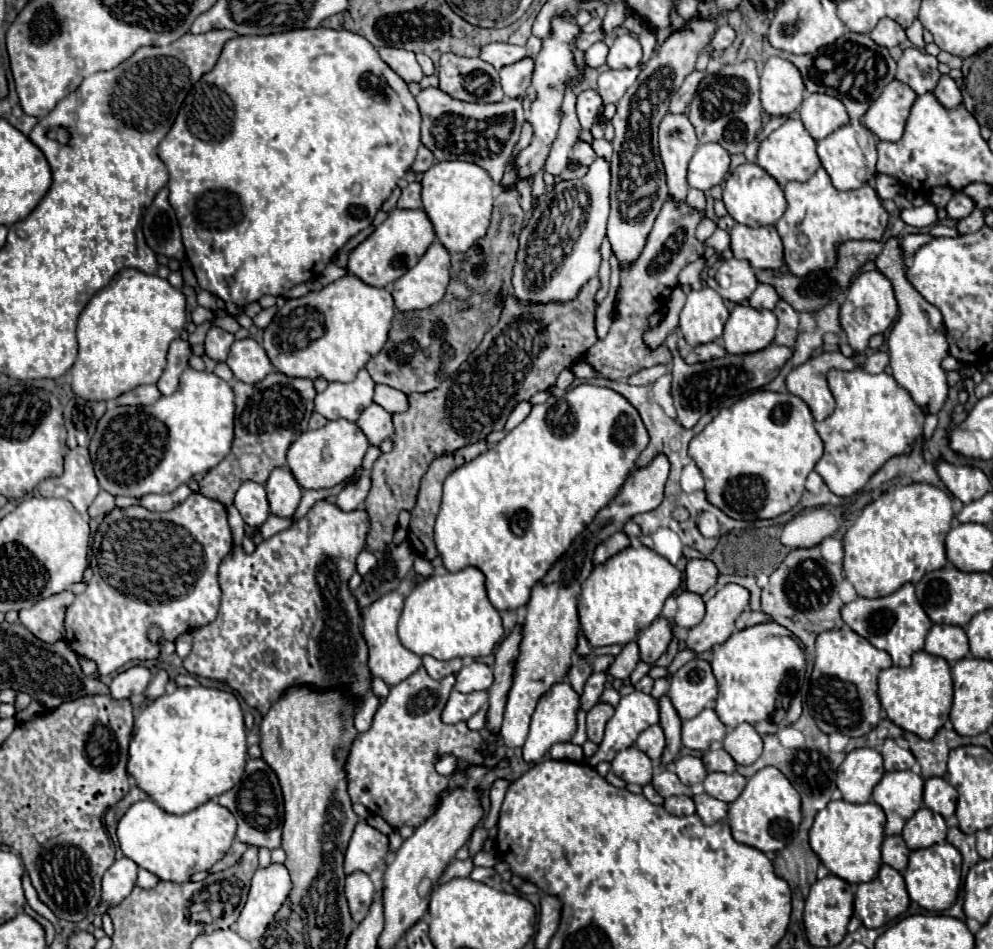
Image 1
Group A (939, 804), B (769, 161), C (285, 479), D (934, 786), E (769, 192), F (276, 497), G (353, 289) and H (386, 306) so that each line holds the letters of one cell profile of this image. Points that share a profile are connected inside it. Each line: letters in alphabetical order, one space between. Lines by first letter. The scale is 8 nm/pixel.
A D
B
C F
E
G H

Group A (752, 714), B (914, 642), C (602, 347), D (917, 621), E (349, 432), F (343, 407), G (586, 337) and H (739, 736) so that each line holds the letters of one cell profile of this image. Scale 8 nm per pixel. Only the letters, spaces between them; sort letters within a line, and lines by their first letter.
A
B D
C
E
F
G
H

